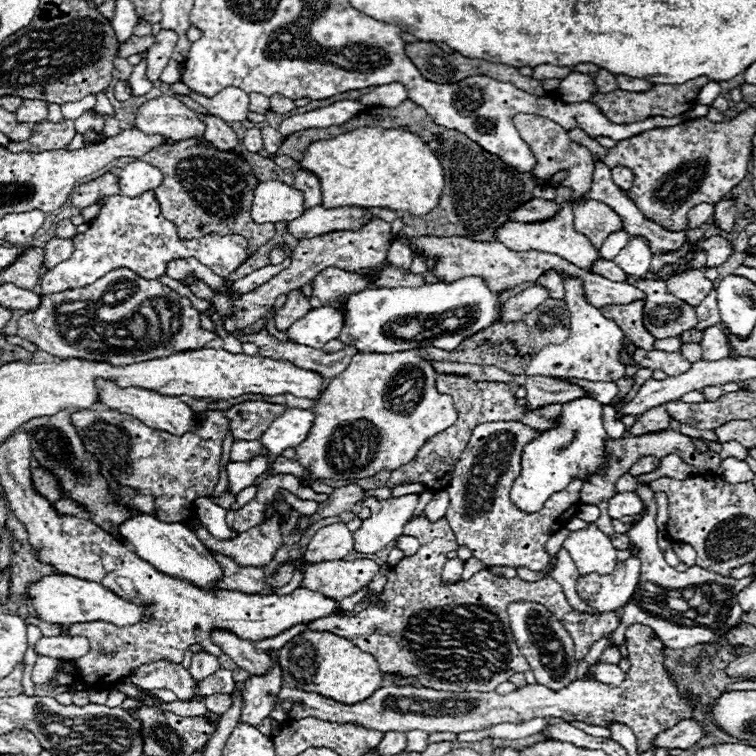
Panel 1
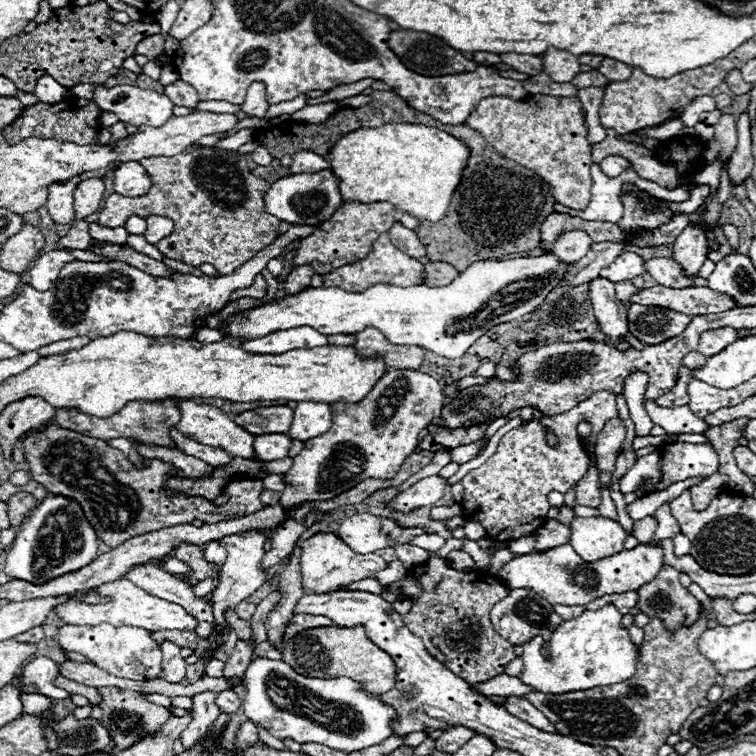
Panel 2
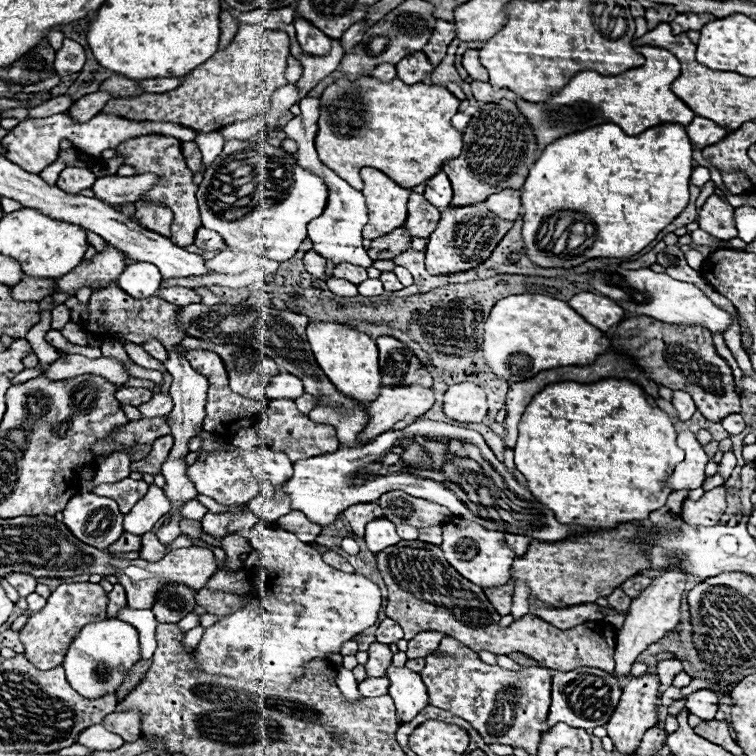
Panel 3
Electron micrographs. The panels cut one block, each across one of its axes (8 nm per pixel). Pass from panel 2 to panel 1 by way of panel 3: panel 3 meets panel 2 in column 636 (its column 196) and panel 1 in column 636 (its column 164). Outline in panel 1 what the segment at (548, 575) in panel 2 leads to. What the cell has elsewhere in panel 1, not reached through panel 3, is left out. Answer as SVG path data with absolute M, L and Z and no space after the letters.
M630 556L618 562L610 574L586 574L578 576L576 592L578 596L598 612L612 612L628 604L640 578L640 558Z

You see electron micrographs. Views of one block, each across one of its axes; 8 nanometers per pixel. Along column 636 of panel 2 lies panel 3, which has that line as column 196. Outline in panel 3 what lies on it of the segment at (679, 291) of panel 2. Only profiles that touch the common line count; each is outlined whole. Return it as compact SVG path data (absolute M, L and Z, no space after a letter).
M174 286L174 288L160 288L158 296L174 306L188 306L188 304L198 304L202 298L200 294L196 294L192 288L182 288L182 286Z

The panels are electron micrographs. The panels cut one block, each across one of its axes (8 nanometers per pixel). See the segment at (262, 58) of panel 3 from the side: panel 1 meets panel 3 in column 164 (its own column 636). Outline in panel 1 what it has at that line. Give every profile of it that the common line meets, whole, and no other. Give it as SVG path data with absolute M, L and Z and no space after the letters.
M700 76L696 80L688 80L688 84L652 84L650 90L646 92L624 92L624 90L616 90L616 92L608 92L608 94L600 94L596 92L596 96L592 96L592 104L596 104L602 114L614 122L614 124L628 124L628 122L638 122L644 118L652 118L652 116L678 116L688 112L694 102L698 92L708 84L710 80L706 76Z

